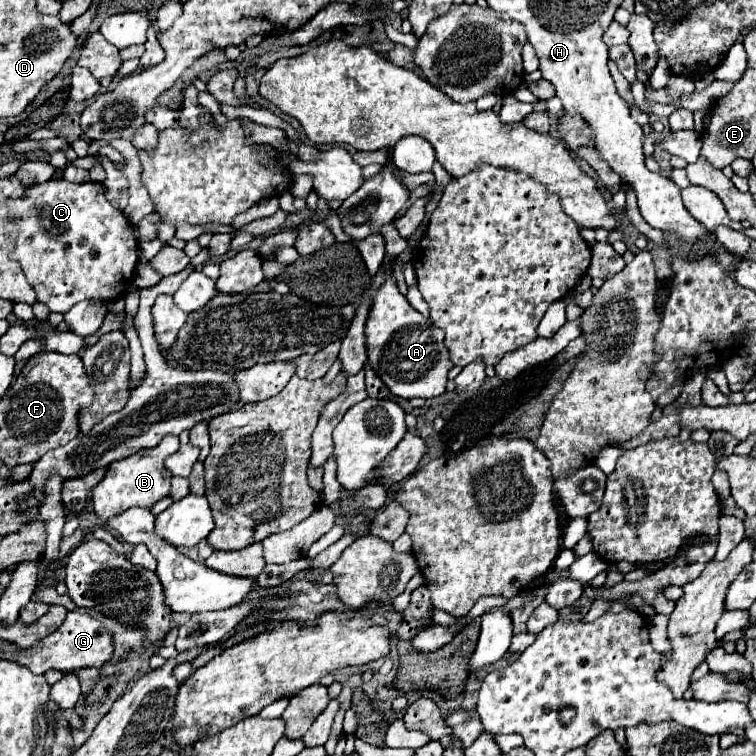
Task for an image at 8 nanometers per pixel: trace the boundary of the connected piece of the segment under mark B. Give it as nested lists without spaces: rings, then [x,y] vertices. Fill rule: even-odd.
[[[167,435],[167,437],[161,439],[161,443],[157,447],[139,449],[139,451],[127,455],[125,459],[113,461],[105,469],[105,477],[91,491],[95,513],[99,517],[113,517],[113,515],[117,515],[117,513],[121,513],[129,507],[147,507],[149,509],[159,499],[167,497],[171,473],[165,469],[163,461],[165,461],[167,455],[175,453],[177,449],[179,449],[179,437]]]

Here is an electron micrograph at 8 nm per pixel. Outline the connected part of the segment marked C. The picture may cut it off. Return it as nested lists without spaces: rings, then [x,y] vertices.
[[[51,179],[23,187],[23,197],[5,199],[5,205],[9,219],[17,229],[11,257],[21,263],[27,281],[37,293],[37,301],[45,303],[49,311],[65,313],[83,299],[115,301],[125,295],[125,285],[129,287],[133,283],[133,273],[139,261],[137,239],[133,225],[105,199],[101,183],[67,183],[63,179]]]

